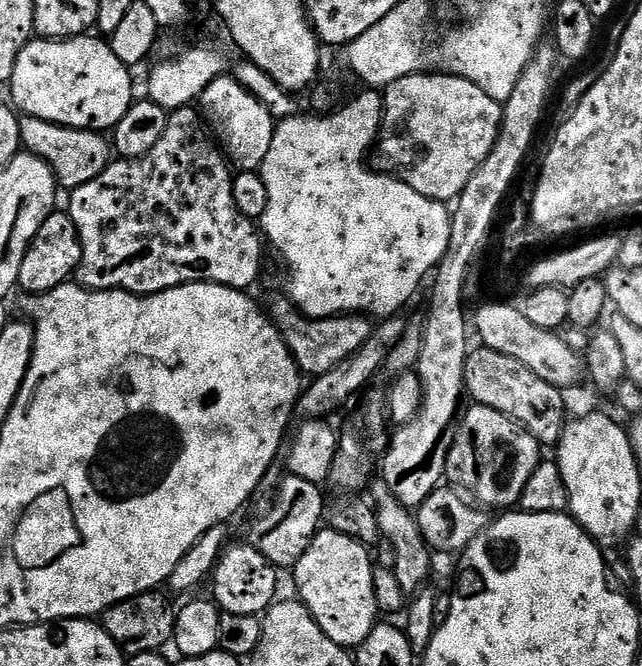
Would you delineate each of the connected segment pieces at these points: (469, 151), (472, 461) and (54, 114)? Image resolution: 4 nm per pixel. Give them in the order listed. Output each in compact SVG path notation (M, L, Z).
M417 74L400 78L398 82L389 84L382 92L384 119L378 137L378 149L380 148L381 154L388 159L389 166L393 168L389 169L395 173L399 180L406 182L406 186L410 186L410 190L418 190L425 194L440 194L436 192L452 191L452 193L455 193L458 188L458 180L456 184L456 160L473 160L473 162L476 162L482 156L482 148L480 152L480 100L482 101L482 93L478 86L474 86L474 82L451 74Z
M473 403L471 407L472 409L465 416L463 413L452 449L449 450L447 479L457 480L461 484L459 485L461 489L469 488L476 495L475 503L485 509L515 509L522 498L522 490L526 490L526 482L530 482L530 474L534 474L534 470L542 462L542 455L540 456L542 445L534 438L534 434L525 432L515 420L510 419L506 414L477 403Z
M85 34L75 36L73 40L33 38L18 54L10 81L11 103L25 116L42 118L67 128L88 128L92 132L104 134L115 129L116 124L122 122L122 118L132 109L132 76L128 72L131 72L129 65L121 62L118 54L114 54L111 43L99 35Z

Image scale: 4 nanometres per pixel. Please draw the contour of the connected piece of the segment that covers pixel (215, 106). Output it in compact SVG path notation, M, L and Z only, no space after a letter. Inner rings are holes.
M223 74L213 80L198 99L203 123L220 144L225 157L237 170L255 173L259 171L270 152L276 120L269 110L247 87L234 76Z

